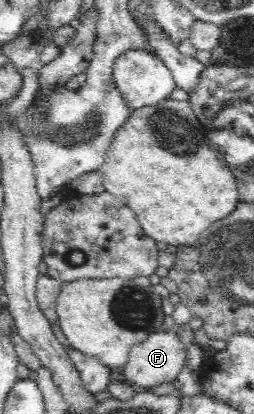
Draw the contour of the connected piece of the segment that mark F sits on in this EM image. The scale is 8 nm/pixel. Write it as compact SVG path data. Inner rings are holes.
M175 330L156 331L131 348L128 362L122 368L125 376L124 382L136 387L138 391L172 384L184 364L186 364L184 345Z

